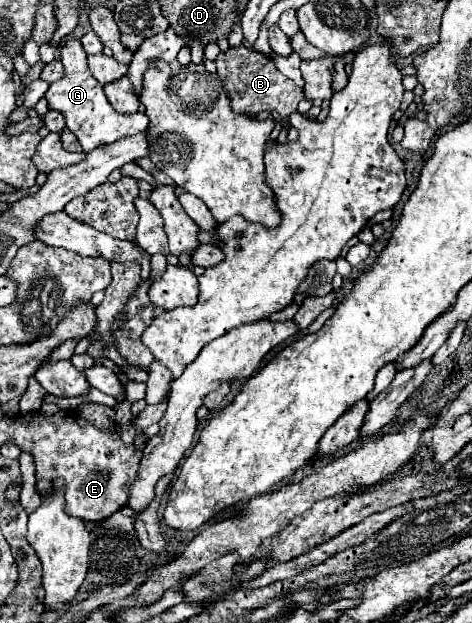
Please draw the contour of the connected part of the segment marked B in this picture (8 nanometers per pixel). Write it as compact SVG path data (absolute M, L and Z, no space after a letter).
M239 46L221 52L215 60L217 74L225 78L225 90L231 94L231 108L241 114L259 114L259 112L277 112L283 120L297 110L297 104L303 98L303 90L295 86L287 76L283 76L271 56L265 56L257 50Z

